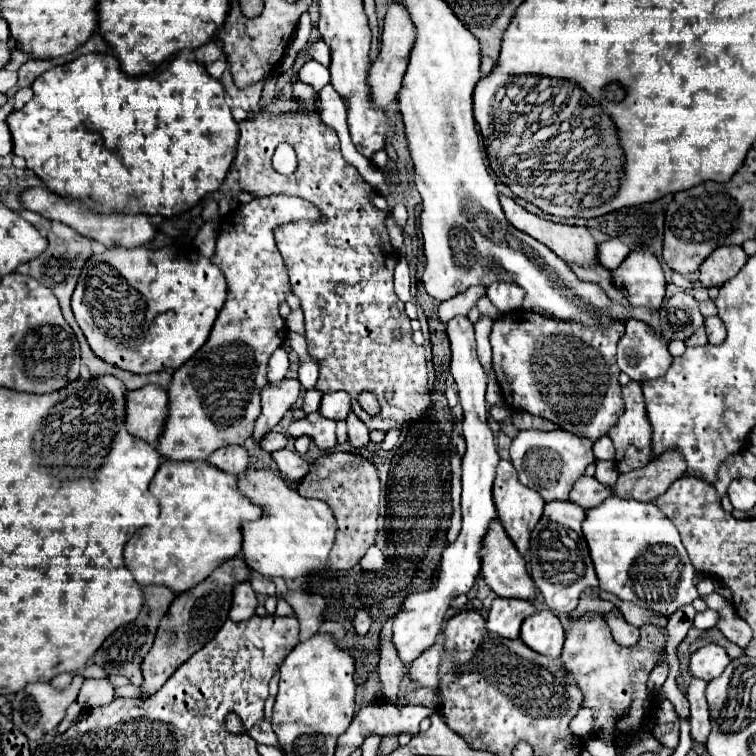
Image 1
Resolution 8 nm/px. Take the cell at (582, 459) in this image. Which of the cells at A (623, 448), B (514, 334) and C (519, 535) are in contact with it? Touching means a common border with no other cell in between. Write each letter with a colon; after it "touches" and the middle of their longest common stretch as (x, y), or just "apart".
A: apart
B: touches (575, 434)
C: touches (521, 482)

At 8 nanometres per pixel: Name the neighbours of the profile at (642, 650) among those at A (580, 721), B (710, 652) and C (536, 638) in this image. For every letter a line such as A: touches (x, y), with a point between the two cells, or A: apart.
A: touches (594, 717)
B: apart
C: touches (563, 644)

